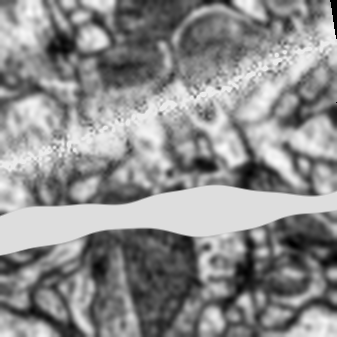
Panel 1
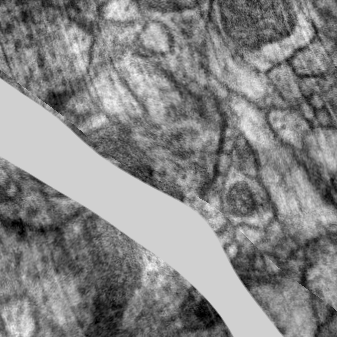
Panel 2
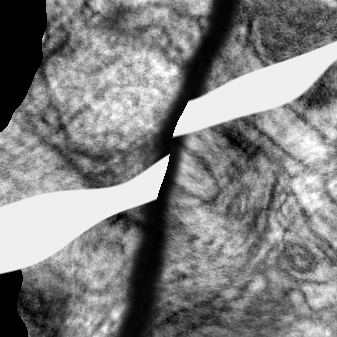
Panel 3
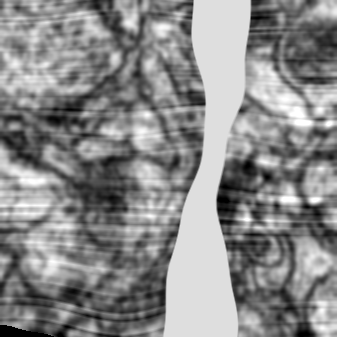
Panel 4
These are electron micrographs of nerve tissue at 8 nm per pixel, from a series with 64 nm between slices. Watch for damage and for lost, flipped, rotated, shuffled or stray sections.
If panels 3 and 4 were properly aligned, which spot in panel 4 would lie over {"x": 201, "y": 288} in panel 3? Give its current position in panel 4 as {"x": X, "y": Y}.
{"x": 148, "y": 257}

